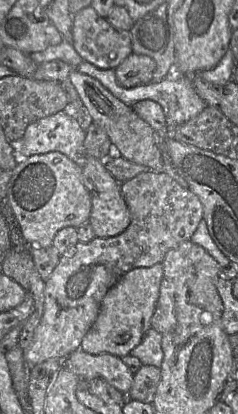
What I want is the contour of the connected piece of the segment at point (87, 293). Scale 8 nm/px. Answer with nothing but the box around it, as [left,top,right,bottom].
[24,171,203,368]

